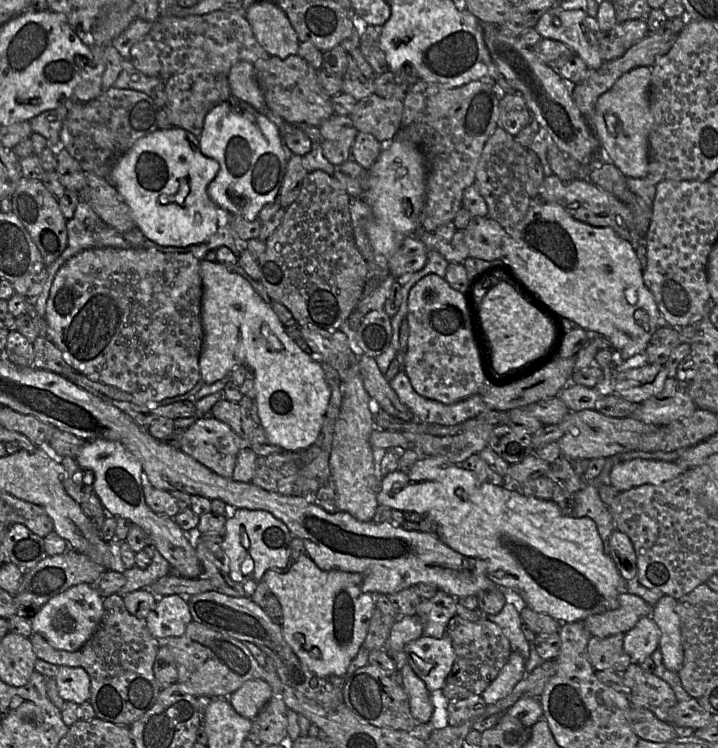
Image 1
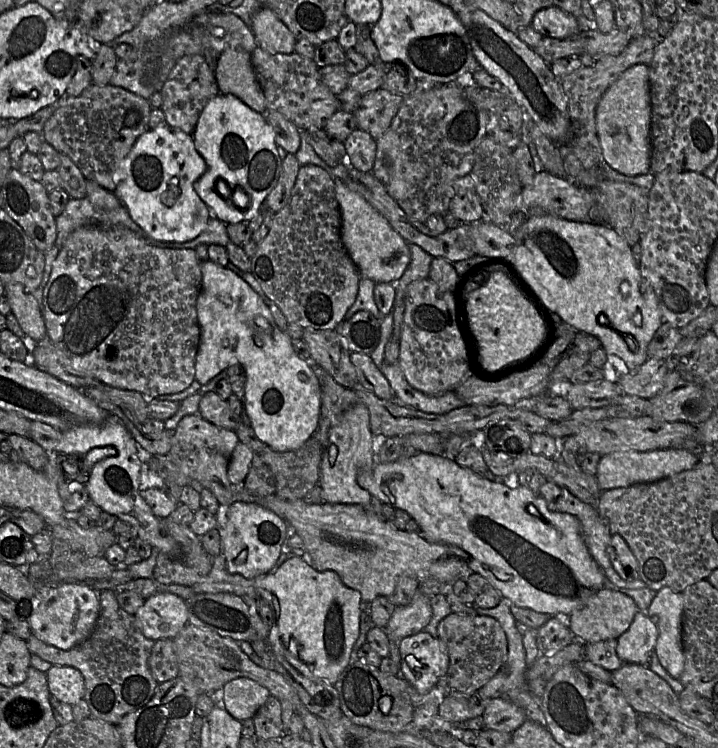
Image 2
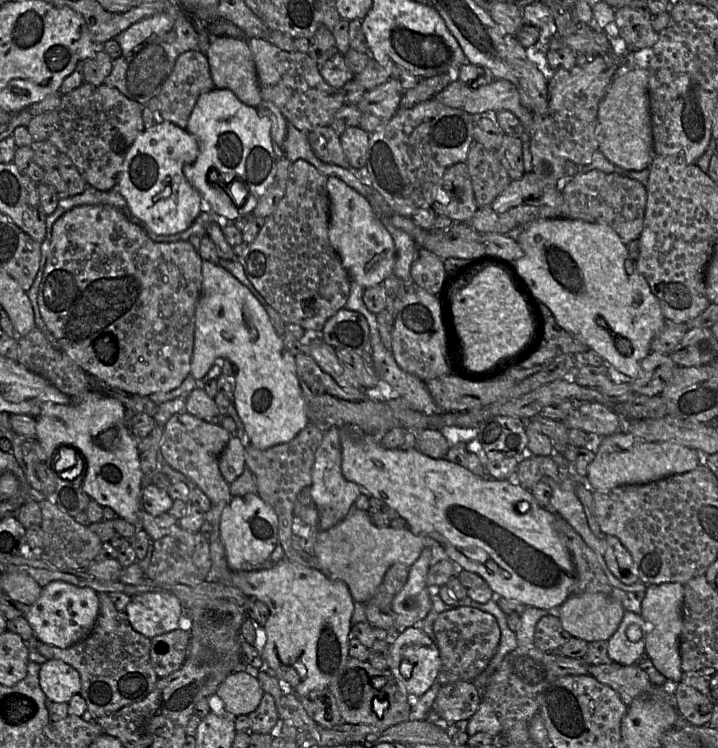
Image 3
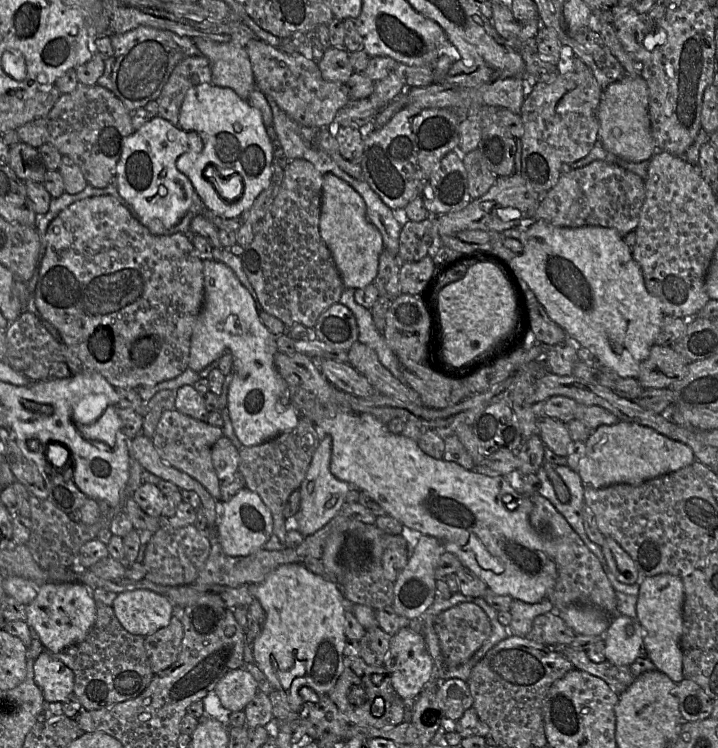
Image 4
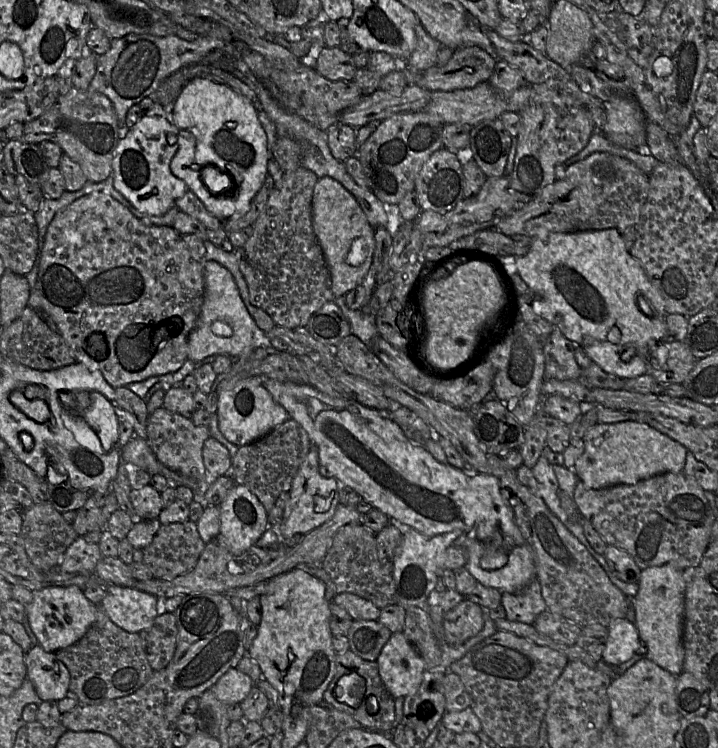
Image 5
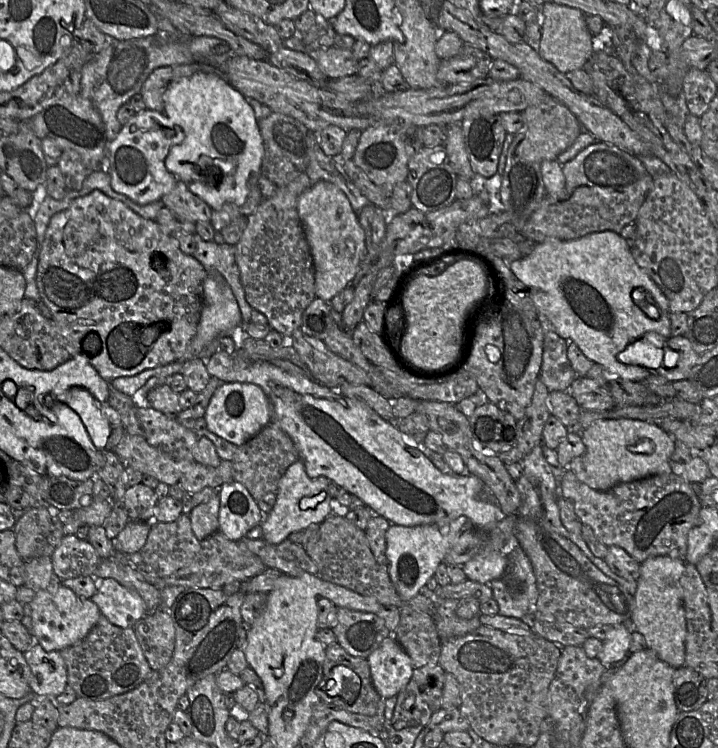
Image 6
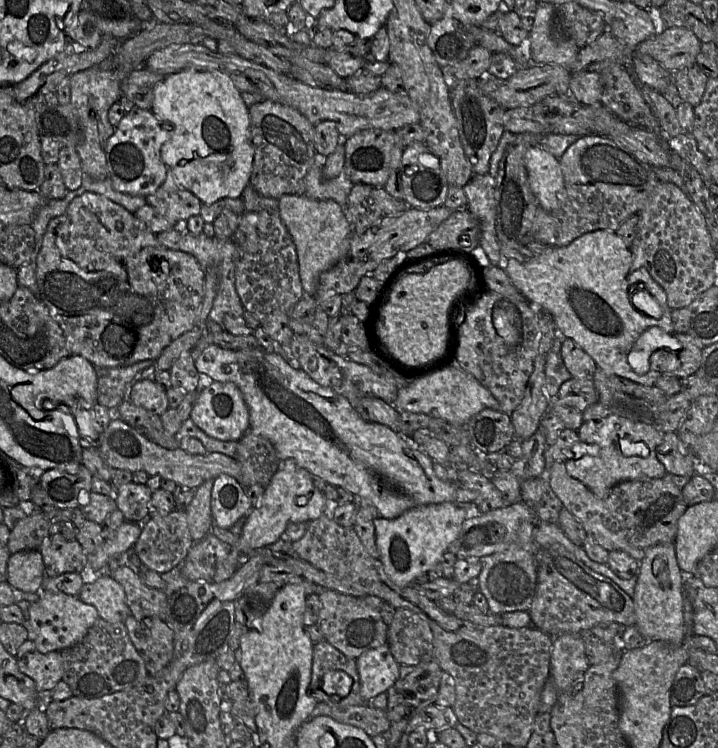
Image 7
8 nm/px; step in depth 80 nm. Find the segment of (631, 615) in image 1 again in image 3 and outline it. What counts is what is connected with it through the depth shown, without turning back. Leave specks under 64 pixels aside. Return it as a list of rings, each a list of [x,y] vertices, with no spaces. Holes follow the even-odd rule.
[[[603,593],[571,595],[559,607],[559,619],[572,637],[587,642],[608,641],[618,629],[625,609],[620,601]]]

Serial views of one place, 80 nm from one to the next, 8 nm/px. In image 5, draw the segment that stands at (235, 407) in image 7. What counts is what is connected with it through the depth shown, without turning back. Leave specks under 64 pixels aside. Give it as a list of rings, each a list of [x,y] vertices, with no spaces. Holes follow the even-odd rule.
[[[257,376],[241,380],[232,388],[221,392],[215,414],[223,436],[238,447],[259,440],[290,419],[286,409],[274,401],[271,394],[263,386],[261,377]]]

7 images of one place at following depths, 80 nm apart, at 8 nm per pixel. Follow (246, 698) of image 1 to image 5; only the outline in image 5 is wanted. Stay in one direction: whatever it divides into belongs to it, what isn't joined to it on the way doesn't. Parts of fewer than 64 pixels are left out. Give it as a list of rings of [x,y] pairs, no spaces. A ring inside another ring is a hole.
[[[230,668],[210,689],[218,700],[230,706],[240,704],[255,686],[252,679],[238,670]]]

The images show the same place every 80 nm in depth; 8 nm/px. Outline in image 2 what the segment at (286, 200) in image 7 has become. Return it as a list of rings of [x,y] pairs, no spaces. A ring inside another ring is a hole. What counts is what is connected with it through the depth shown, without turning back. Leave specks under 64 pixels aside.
[[[336,177],[334,184],[341,215],[341,241],[360,275],[375,283],[396,283],[411,260],[409,243],[363,196],[350,190]]]

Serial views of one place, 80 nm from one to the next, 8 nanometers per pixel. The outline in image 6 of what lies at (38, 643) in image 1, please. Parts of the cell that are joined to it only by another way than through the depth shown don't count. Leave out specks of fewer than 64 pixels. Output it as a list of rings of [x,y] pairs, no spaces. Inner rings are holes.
[[[101,614],[87,636],[60,651],[67,668],[67,685],[79,698],[103,700],[138,687],[153,672],[133,628],[121,628]]]

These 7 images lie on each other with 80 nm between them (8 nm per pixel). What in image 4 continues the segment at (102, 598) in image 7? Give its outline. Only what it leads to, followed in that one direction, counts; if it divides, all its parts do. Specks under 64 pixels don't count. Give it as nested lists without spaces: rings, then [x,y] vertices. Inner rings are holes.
[[[148,590],[119,593],[112,608],[129,633],[143,637],[167,627],[175,615],[175,605],[166,596]]]

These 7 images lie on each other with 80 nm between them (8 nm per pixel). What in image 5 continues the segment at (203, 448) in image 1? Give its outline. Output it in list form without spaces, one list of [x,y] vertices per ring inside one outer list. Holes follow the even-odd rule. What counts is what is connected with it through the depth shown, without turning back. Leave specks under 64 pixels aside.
[[[161,407],[148,415],[147,441],[157,459],[168,468],[193,479],[199,485],[209,485],[209,476],[203,462],[203,446],[210,438],[209,428],[195,425],[189,417]]]

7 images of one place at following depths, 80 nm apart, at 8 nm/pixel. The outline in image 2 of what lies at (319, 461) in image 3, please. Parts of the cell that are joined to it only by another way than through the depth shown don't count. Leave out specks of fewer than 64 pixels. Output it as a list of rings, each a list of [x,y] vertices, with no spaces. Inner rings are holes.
[[[361,403],[349,408],[331,429],[328,444],[322,453],[318,485],[322,499],[330,504],[354,504],[367,506],[372,498],[369,491],[359,486],[357,475],[361,470],[375,466],[372,453],[372,432],[369,411]]]

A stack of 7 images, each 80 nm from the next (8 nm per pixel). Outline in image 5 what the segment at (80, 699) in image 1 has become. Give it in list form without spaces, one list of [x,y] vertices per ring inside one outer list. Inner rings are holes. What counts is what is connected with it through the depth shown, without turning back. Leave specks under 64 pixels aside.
[[[39,644],[25,653],[26,677],[42,701],[59,701],[67,696],[70,673],[54,652],[46,652]]]

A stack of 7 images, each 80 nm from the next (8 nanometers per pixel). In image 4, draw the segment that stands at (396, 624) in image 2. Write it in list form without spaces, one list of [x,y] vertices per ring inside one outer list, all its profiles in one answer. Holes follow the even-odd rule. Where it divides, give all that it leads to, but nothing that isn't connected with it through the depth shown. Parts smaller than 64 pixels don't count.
[[[405,530],[401,535],[409,543],[409,559],[407,565],[394,582],[394,600],[392,606],[397,613],[408,620],[412,620],[422,617],[434,601],[437,594],[434,570],[445,549],[439,539],[423,535],[419,531]]]

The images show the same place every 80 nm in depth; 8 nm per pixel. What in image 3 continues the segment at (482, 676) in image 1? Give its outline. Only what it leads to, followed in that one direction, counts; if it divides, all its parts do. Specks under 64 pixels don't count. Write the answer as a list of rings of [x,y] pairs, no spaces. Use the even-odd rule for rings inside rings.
[[[459,606],[440,613],[434,623],[434,634],[441,658],[436,678],[440,686],[458,681],[472,682],[489,665],[501,638],[495,617],[471,606]]]

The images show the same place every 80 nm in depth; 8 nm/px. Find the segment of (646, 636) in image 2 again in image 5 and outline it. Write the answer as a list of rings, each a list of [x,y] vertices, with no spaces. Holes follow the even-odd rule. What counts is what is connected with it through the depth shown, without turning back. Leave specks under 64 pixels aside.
[[[626,618],[610,625],[603,651],[603,661],[615,667],[628,661],[638,649],[640,636],[637,627]]]

